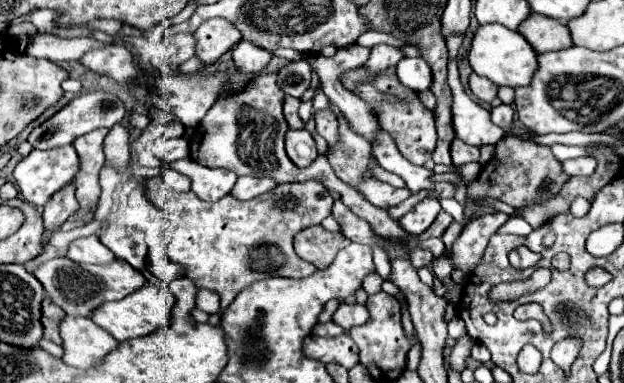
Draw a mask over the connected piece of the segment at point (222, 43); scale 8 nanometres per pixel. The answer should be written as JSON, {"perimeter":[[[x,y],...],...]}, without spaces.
{"perimeter":[[[224,18],[206,20],[194,32],[194,38],[196,38],[196,54],[194,56],[204,66],[214,64],[224,52],[228,52],[242,40],[240,32]]]}

